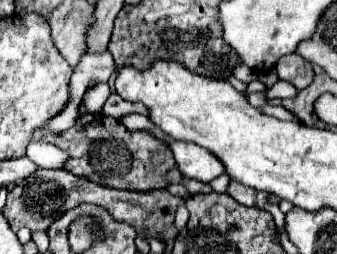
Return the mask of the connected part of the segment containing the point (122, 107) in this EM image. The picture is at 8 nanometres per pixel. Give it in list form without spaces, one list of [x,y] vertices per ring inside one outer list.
[[[111,93],[109,99],[103,105],[103,113],[109,115],[109,117],[115,117],[115,119],[121,119],[123,115],[129,115],[129,113],[141,113],[141,115],[145,115],[147,107],[143,103],[139,103],[139,101],[131,103],[131,101],[121,99],[117,93]]]

